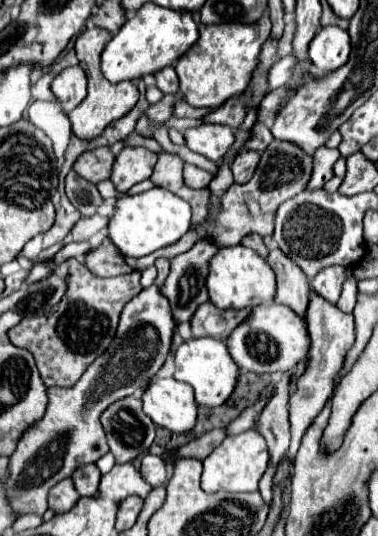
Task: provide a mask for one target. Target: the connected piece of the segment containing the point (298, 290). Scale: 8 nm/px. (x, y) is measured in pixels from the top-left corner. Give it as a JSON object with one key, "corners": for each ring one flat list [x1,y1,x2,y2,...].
{"corners":[[276,249,268,255,266,261,276,275,274,303,286,305,306,319,306,309,310,303,310,285,306,275,298,271,298,265,292,263,292,259,286,259,286,255,282,255]]}

